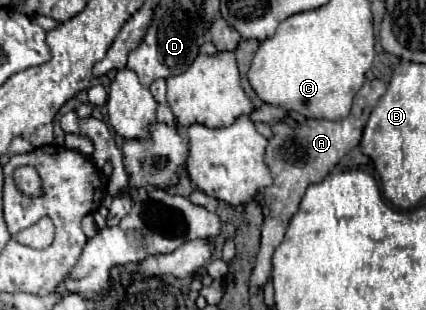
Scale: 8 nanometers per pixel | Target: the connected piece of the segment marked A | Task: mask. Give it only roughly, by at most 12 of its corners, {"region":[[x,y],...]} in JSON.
{"region":[[368,80],[342,122],[272,124],[264,162],[270,216],[262,226],[252,294],[308,184],[360,144],[384,80]]}

